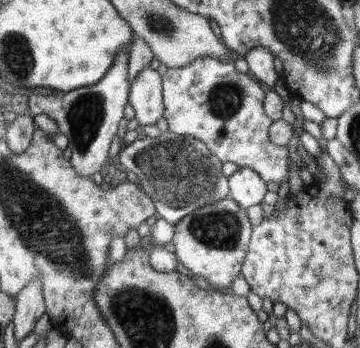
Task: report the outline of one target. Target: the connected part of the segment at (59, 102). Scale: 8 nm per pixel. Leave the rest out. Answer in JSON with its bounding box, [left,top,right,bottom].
[23,47,129,177]

